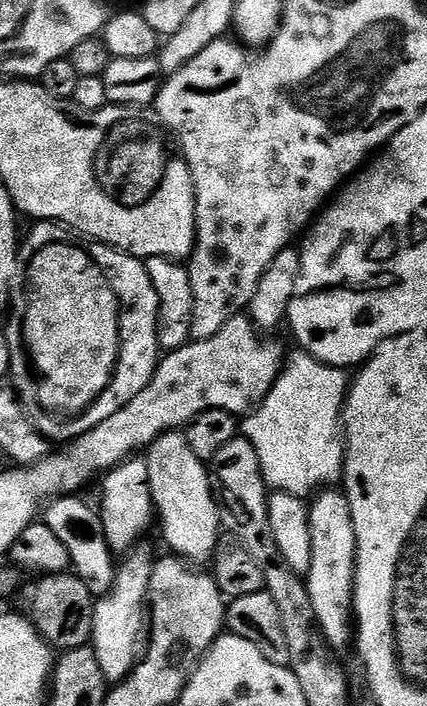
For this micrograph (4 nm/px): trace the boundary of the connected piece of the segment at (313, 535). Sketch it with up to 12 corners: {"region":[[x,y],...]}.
{"region":[[343,491],[308,504],[306,583],[325,640],[354,632],[356,535]]}

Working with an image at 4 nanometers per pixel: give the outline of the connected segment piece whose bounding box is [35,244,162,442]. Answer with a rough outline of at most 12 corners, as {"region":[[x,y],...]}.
{"region":[[109,244],[100,256],[126,306],[114,388],[84,420],[37,422],[74,442],[146,390],[162,355],[147,263]]}

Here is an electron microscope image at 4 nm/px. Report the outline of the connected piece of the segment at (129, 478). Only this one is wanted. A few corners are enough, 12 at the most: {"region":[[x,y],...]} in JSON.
{"region":[[148,462],[103,477],[98,511],[113,553],[128,554],[154,524]]}

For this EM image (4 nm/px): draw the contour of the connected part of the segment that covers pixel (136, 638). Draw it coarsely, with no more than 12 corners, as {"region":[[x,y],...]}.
{"region":[[154,555],[123,557],[96,600],[90,647],[112,686],[146,640]]}

